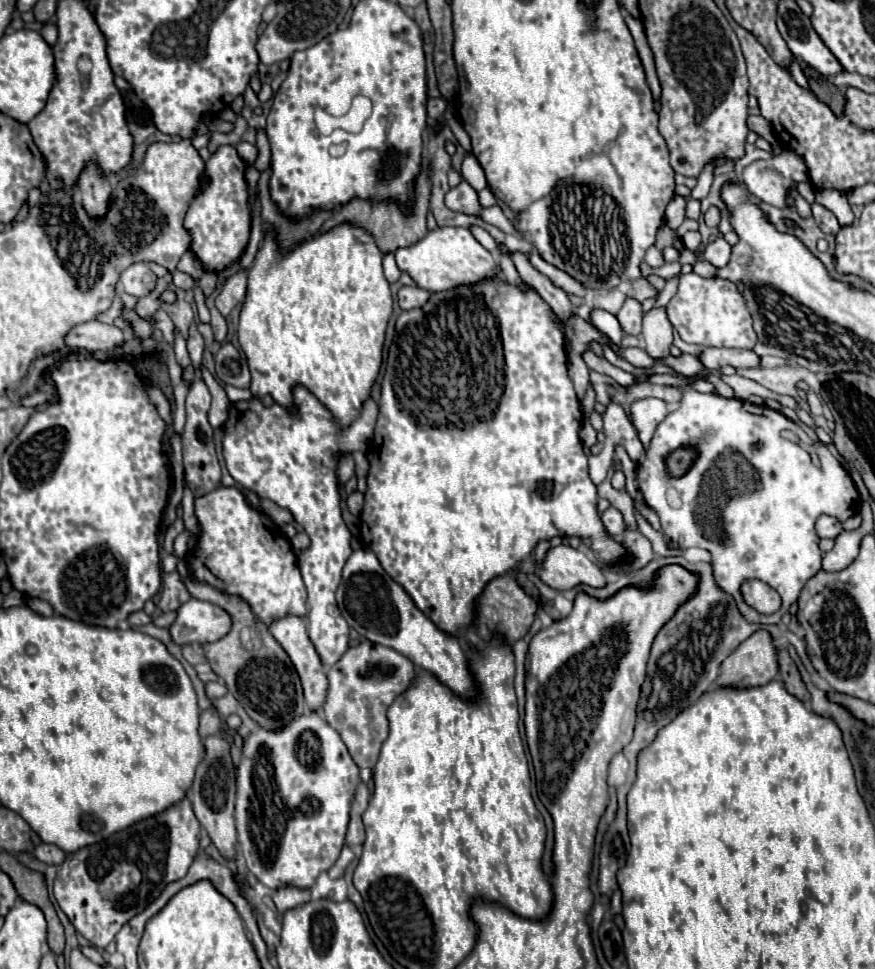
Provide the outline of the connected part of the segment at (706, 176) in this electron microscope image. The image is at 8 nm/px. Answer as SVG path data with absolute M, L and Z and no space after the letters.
M725 160L705 166L705 170L701 172L701 176L697 178L697 186L691 190L691 198L695 198L695 200L703 200L703 198L709 194L709 188L711 188L711 182L713 182L713 168L719 166L719 164L725 164Z

